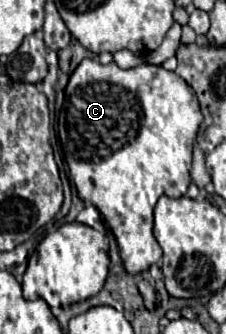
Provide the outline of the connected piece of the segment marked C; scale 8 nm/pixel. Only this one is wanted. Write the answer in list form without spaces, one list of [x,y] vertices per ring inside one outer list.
[[[83,59],[81,65],[73,71],[73,75],[69,79],[69,85],[65,87],[65,103],[63,103],[63,109],[59,113],[57,127],[59,127],[59,139],[61,139],[61,145],[63,145],[65,161],[67,161],[69,171],[71,171],[71,179],[75,183],[75,187],[77,187],[77,193],[79,193],[81,201],[85,205],[97,207],[99,213],[103,215],[103,221],[107,223],[117,243],[119,243],[119,253],[121,253],[123,265],[133,275],[141,273],[141,271],[147,271],[153,263],[161,261],[161,247],[153,237],[153,207],[155,207],[155,203],[157,203],[157,199],[161,195],[183,197],[187,193],[187,187],[191,183],[191,151],[193,151],[193,141],[197,137],[201,121],[203,121],[203,115],[201,115],[195,91],[179,75],[175,75],[173,71],[167,71],[163,67],[157,67],[157,65],[143,63],[141,67],[133,67],[133,69],[125,71],[125,69],[119,69],[115,63],[101,65],[97,59]]]

